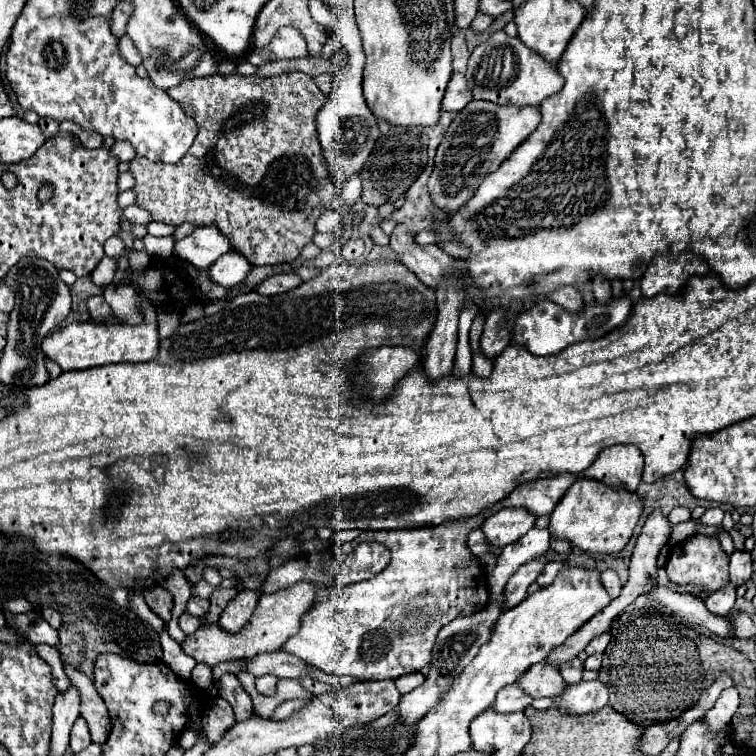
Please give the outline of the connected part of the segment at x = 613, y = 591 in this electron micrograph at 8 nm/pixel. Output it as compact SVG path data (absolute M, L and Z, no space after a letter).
M615 570L601 572L601 582L603 582L603 588L607 590L607 594L611 598L617 598L619 596L619 592L621 592L621 580L619 580L619 576L617 576Z

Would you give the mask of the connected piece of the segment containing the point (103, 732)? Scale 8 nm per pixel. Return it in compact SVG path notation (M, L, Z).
M63 664L63 670L65 670L67 678L71 678L71 684L77 686L77 692L81 698L79 710L81 710L81 716L85 718L85 722L89 724L93 742L103 744L111 730L111 718L109 718L105 702L97 696L93 680L87 678L81 670L77 670L73 664Z

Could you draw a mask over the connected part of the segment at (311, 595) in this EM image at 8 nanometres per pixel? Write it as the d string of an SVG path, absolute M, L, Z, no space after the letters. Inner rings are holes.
M303 580L291 588L283 588L283 590L271 592L271 594L263 594L259 598L259 604L257 604L253 616L251 616L251 622L245 626L245 630L241 630L241 634L229 634L229 632L217 628L217 624L201 626L195 634L185 638L181 648L185 654L193 656L197 662L203 662L207 666L215 666L219 662L227 662L233 658L237 658L237 660L249 658L249 656L255 656L259 652L279 650L289 636L297 634L301 618L317 602L317 590L319 590L319 586L315 582Z

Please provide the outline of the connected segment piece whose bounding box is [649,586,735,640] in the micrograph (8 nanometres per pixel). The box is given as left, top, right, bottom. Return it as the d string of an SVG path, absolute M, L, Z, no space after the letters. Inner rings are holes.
M655 586L655 588L651 588L649 598L653 602L651 606L657 610L667 610L669 614L679 616L679 618L687 620L689 624L705 626L707 630L721 636L723 640L735 640L733 626L729 626L729 618L711 614L705 608L705 602L693 594L683 594L673 588L665 588L665 586Z

